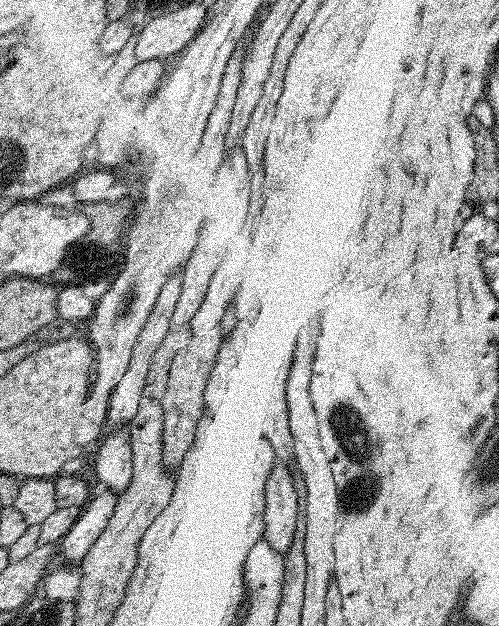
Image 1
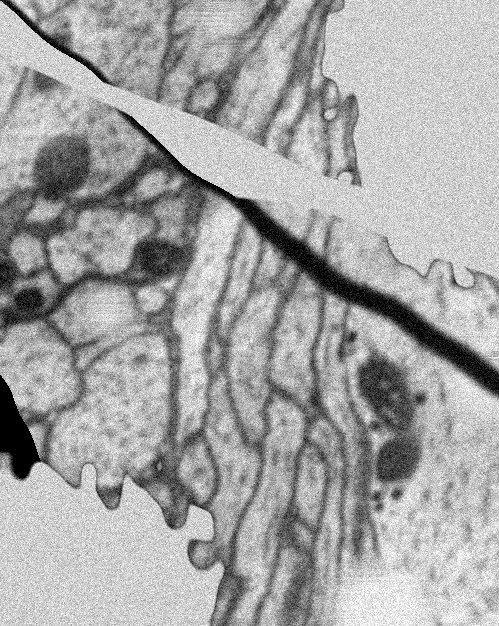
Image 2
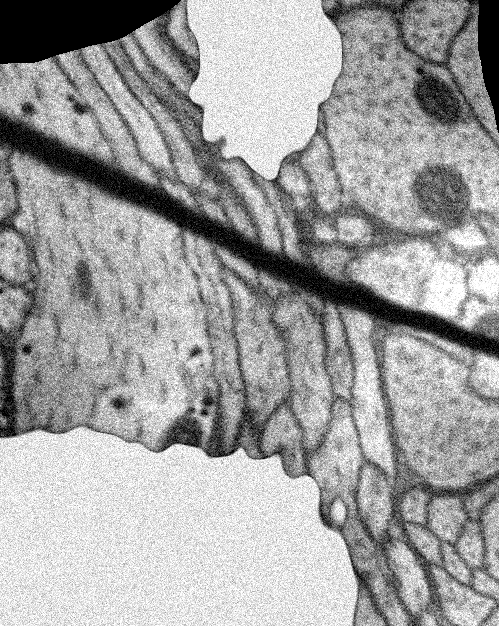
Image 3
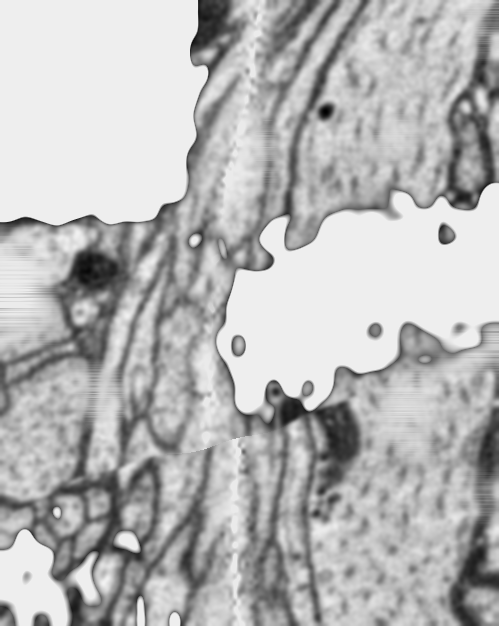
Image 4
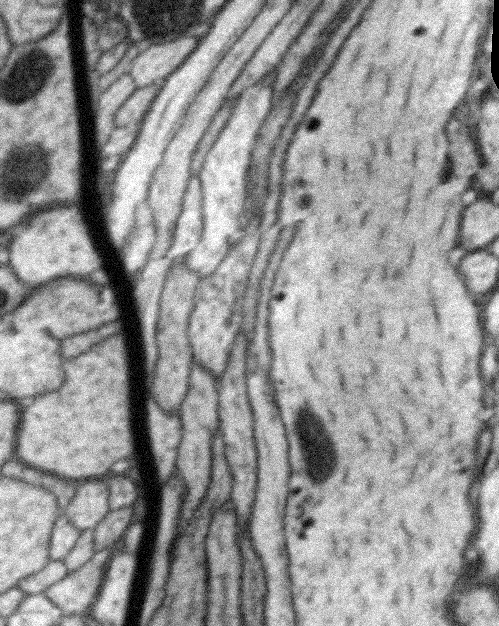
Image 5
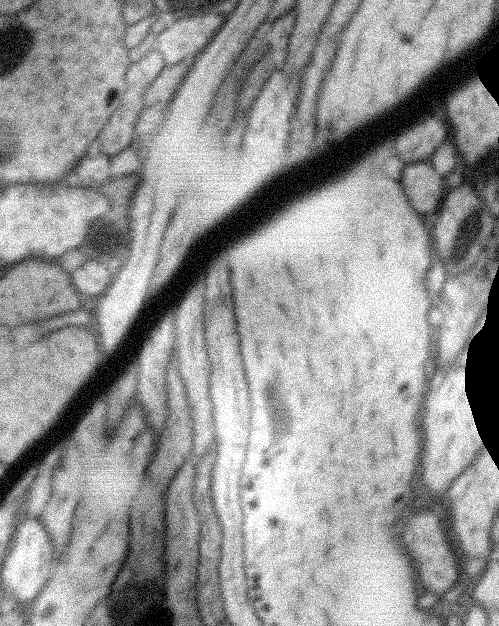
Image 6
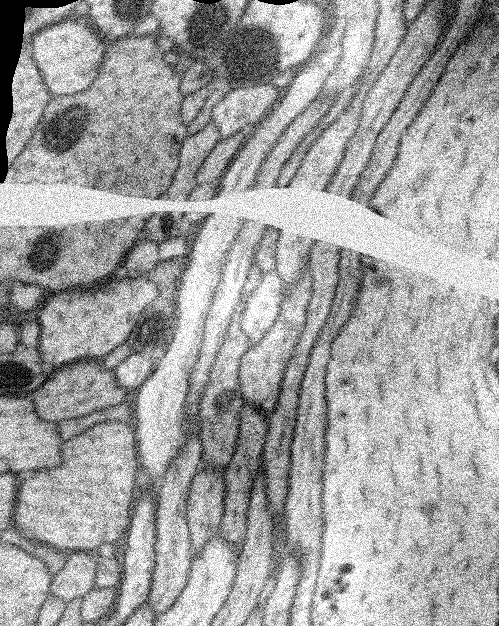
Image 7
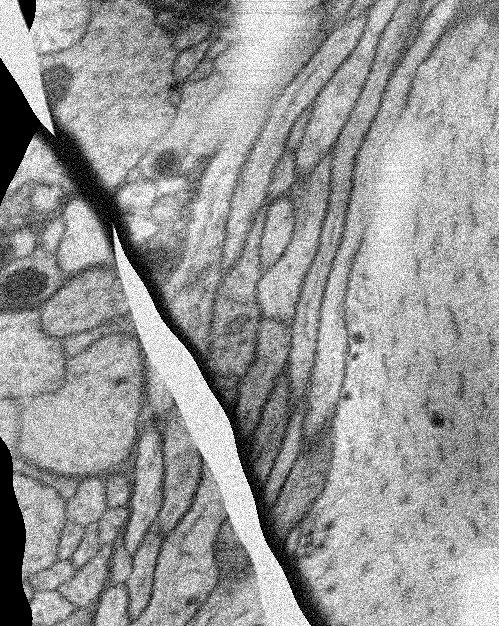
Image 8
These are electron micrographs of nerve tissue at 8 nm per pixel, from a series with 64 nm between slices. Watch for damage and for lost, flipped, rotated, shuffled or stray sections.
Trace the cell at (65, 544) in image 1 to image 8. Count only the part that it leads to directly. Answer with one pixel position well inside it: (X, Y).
(111, 623)

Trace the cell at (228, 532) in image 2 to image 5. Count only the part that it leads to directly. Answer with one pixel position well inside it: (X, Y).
(157, 434)

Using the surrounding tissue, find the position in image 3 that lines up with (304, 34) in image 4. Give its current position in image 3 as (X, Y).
(127, 109)

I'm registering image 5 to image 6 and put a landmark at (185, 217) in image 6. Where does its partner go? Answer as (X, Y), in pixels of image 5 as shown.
(147, 232)

